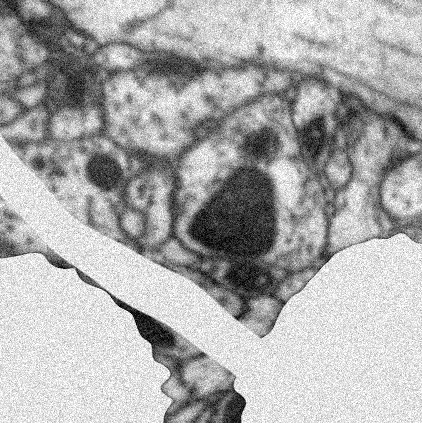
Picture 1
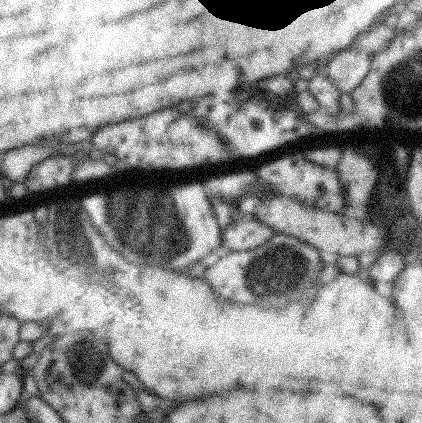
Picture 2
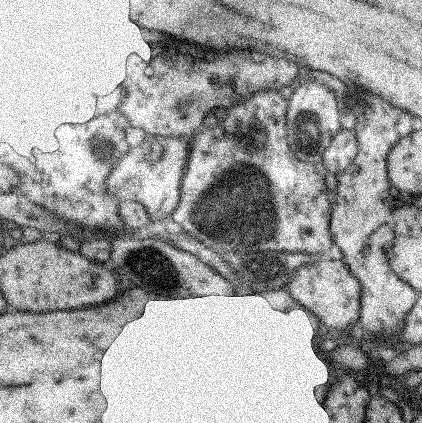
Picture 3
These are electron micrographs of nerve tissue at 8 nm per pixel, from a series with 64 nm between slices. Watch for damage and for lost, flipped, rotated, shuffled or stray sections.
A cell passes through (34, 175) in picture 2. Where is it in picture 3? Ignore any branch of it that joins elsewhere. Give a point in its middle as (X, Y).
(339, 156)

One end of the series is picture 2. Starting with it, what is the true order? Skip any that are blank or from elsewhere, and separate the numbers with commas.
2, 3, 1

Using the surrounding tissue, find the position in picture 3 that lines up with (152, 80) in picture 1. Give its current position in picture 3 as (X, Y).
(161, 58)

